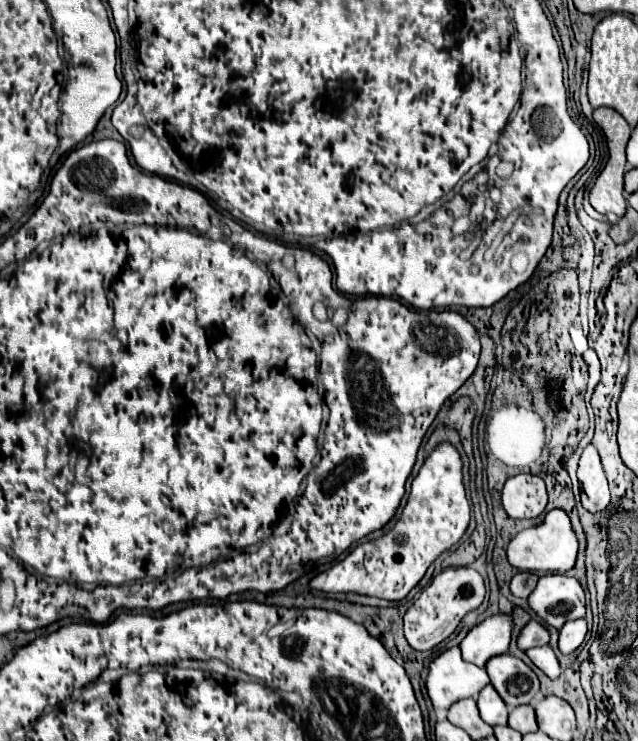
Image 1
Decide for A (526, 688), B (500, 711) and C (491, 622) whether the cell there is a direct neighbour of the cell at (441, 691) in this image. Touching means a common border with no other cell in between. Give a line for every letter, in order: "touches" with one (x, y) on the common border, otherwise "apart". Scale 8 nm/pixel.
A: touches (487, 674)
B: touches (481, 690)
C: touches (468, 660)

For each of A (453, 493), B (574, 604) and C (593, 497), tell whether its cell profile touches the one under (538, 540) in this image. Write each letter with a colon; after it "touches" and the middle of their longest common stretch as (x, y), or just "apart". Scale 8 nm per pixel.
A: apart
B: touches (553, 572)
C: apart

